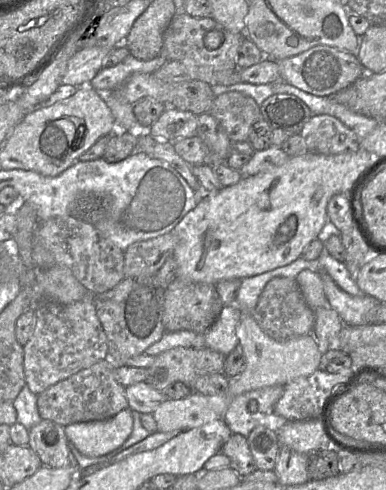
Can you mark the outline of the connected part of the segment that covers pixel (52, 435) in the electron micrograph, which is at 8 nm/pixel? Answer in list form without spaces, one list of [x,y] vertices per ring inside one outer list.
[[[41,419],[29,430],[28,447],[39,457],[43,466],[78,467],[76,458],[67,446],[65,427],[50,420]]]

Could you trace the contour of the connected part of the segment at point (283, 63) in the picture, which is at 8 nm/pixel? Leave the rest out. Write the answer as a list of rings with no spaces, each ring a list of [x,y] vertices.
[[[326,45],[315,46],[278,62],[280,80],[318,97],[332,96],[349,87],[367,72],[357,55]]]

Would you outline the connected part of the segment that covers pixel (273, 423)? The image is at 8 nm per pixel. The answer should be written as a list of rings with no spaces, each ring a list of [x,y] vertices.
[[[274,385],[235,396],[223,420],[232,434],[240,434],[246,438],[257,426],[263,426],[278,433],[288,422],[274,410],[283,392],[284,386]]]

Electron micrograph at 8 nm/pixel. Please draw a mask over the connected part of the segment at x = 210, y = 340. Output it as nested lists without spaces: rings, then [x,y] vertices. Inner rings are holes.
[[[236,305],[223,306],[216,322],[204,334],[205,347],[228,356],[238,346],[236,325],[240,316]]]

